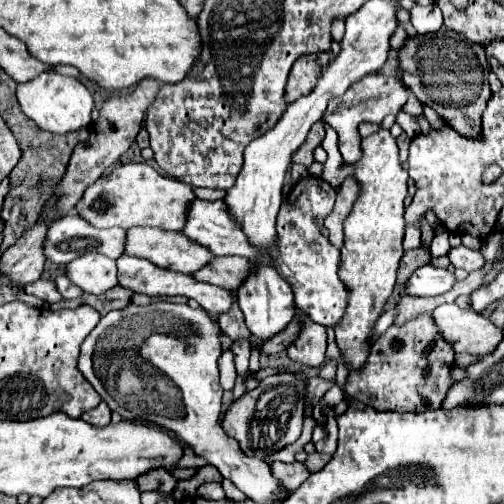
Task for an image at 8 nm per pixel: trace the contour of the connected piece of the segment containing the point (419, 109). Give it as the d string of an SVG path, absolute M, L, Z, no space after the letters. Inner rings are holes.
M409 92L409 100L407 104L403 106L405 112L409 112L411 116L423 116L423 104L413 96L413 92Z

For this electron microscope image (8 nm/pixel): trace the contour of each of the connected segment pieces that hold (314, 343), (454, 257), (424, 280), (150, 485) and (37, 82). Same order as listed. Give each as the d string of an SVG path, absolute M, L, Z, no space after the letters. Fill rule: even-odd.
M305 316L299 340L295 340L287 348L287 354L293 362L299 362L309 368L319 368L325 362L325 346L327 346L325 328Z
M457 246L457 248L451 248L449 250L449 260L455 268L463 268L467 272L473 272L473 270L479 270L483 264L485 264L485 258L481 254L481 250L471 250L467 246Z
M431 264L415 270L415 274L409 278L405 294L409 296L437 296L449 292L457 284L457 278L453 270L435 268Z
M157 468L153 472L147 472L143 476L137 478L137 488L141 492L147 492L147 490L155 490L155 492L165 492L165 494L171 494L173 488L175 488L177 480L165 470L165 468Z
M43 72L35 80L17 86L17 98L23 112L41 128L53 134L67 134L91 124L93 98L89 90L71 76L61 76L57 72Z

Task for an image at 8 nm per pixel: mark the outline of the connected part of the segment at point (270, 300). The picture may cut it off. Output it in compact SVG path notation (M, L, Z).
M263 258L263 262L257 264L257 272L253 272L245 280L245 284L237 290L237 298L239 298L239 308L245 316L247 328L261 342L283 332L283 328L287 328L287 324L295 316L295 300L293 300L291 286L277 274L277 270L271 266L269 258Z

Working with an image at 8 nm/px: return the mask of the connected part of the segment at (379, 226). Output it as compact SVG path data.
M381 128L375 134L361 140L361 160L355 162L353 178L359 184L359 198L351 208L351 214L343 222L345 242L341 246L339 278L343 280L349 296L343 320L335 326L335 342L341 350L345 366L351 372L359 372L367 362L371 350L371 336L375 322L381 316L397 278L397 268L403 256L403 200L407 196L409 174L399 162L399 146L389 130Z

